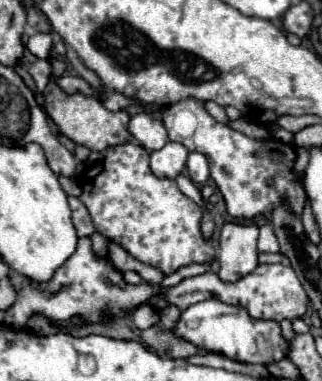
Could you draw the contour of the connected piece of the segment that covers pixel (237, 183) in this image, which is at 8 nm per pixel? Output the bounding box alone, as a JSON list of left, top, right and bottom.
[161,98,305,220]

